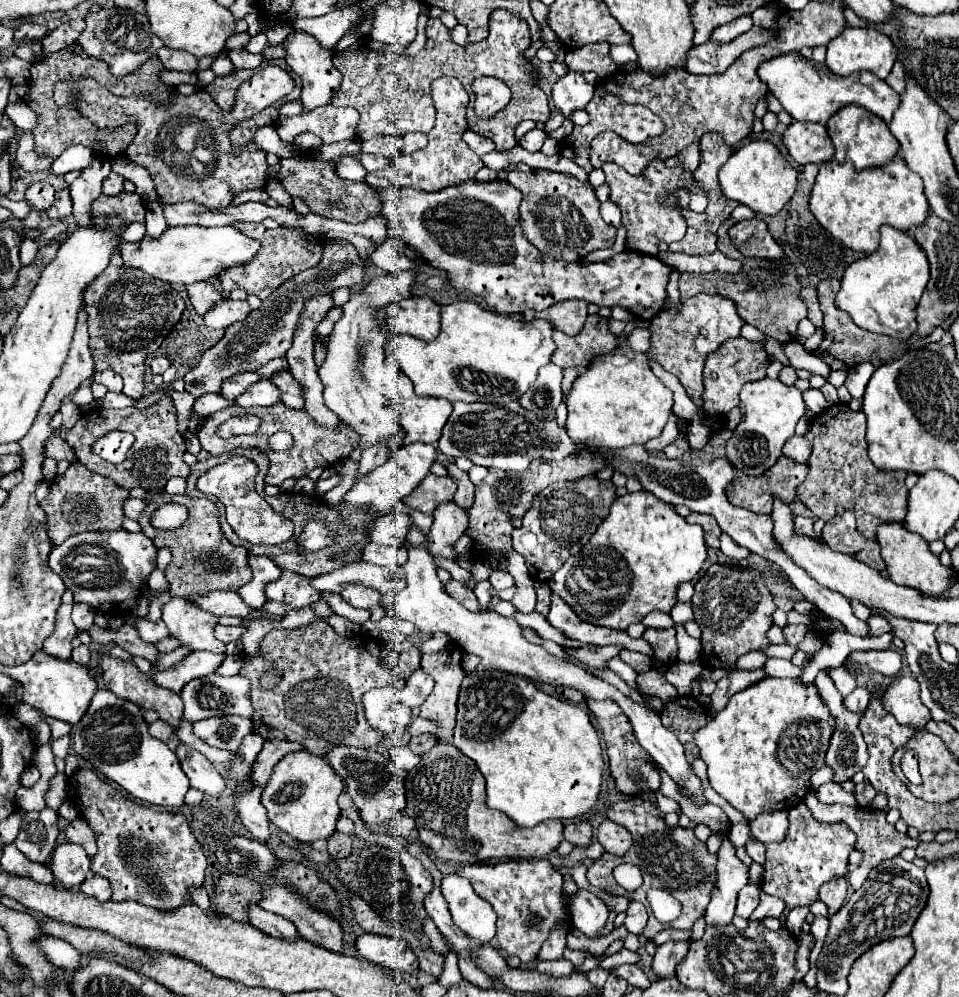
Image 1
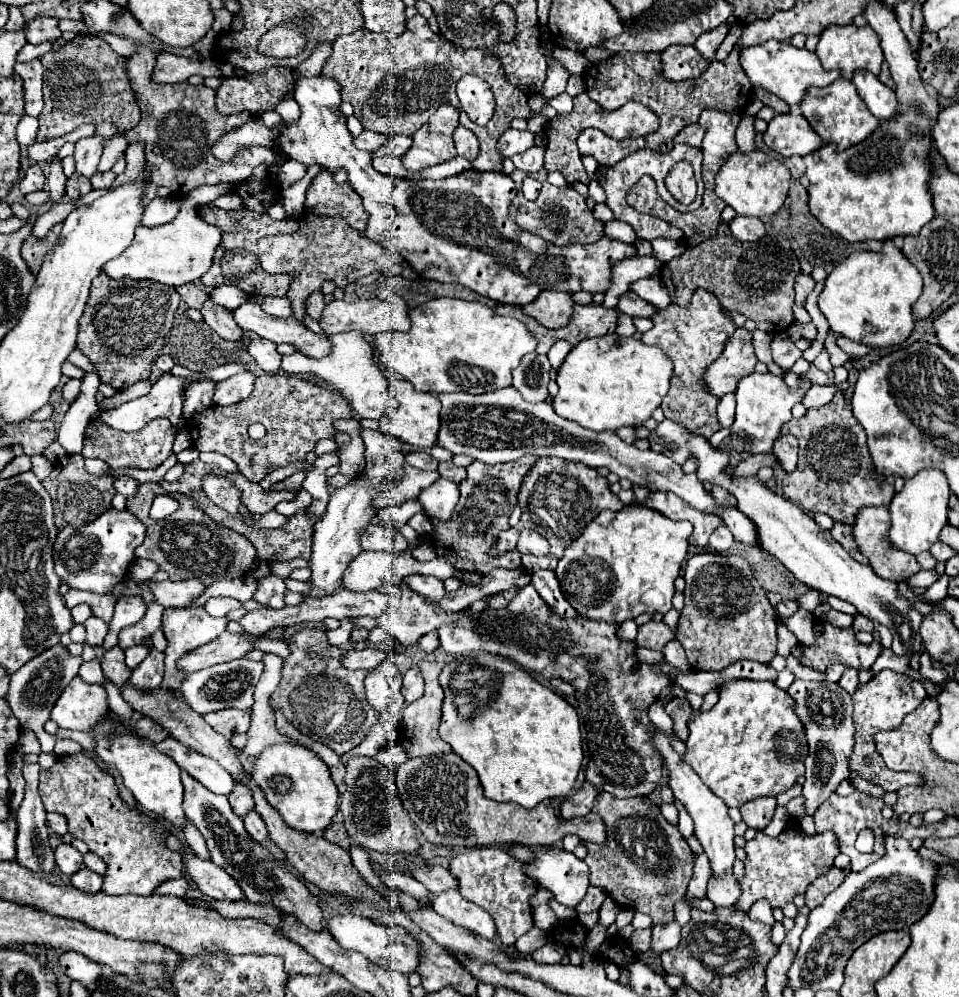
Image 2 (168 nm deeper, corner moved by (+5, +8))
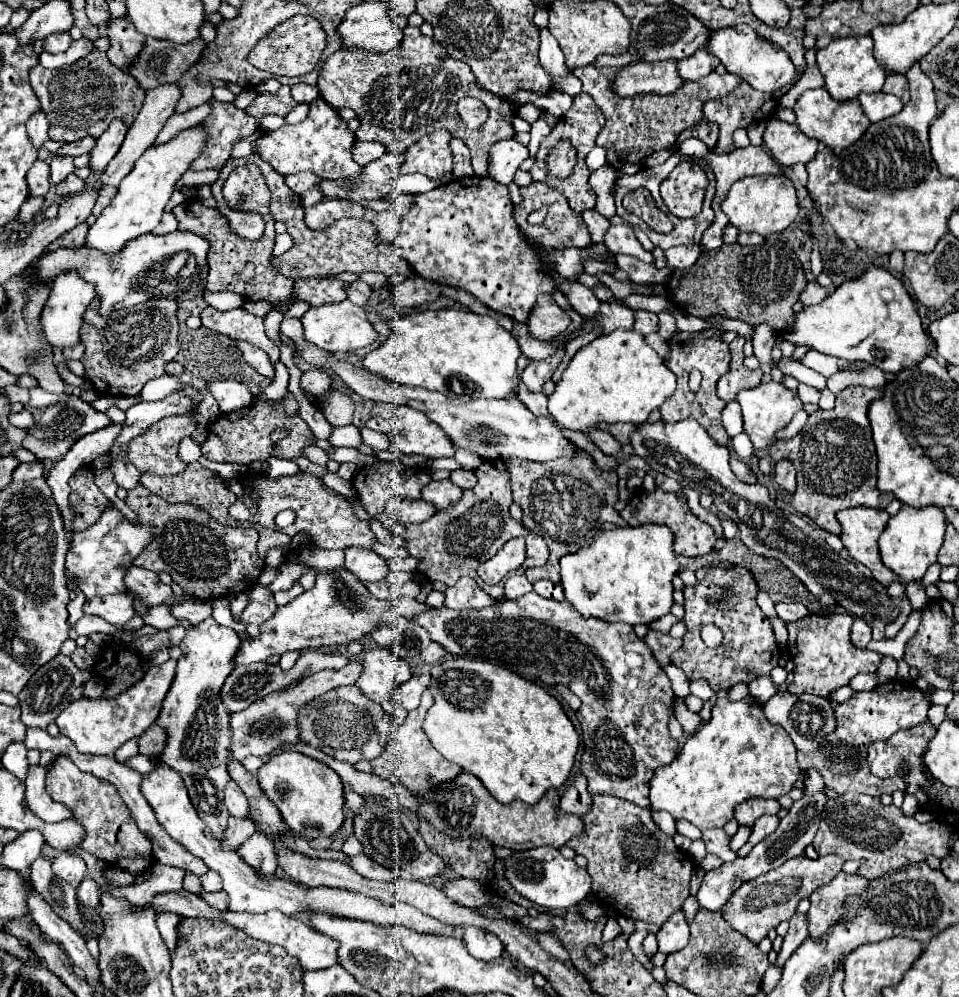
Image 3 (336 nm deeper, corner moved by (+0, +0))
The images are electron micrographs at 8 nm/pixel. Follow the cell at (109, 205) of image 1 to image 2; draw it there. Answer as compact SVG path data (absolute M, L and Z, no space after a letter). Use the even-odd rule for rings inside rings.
M80 174L70 176L68 182L66 182L66 196L68 196L70 200L78 200L80 196L88 194L90 190L92 190L90 180L88 180L88 178L82 178Z

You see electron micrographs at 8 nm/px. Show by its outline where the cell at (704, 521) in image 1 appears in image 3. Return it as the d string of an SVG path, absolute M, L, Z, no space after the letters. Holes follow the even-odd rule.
M637 490L631 500L627 502L625 510L621 512L621 516L625 518L625 522L629 526L641 526L641 524L665 524L673 530L675 534L675 552L679 556L707 556L709 552L713 552L715 548L715 542L717 542L717 536L715 536L715 530L699 520L687 506L687 500L683 494L675 492L675 494L667 494L663 490L655 490L653 494L645 492L645 490Z

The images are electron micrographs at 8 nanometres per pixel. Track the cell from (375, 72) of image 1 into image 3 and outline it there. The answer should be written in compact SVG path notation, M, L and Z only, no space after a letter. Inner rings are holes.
M415 26L405 28L401 44L391 52L375 54L361 48L339 48L323 64L317 88L333 108L353 108L357 112L361 122L361 128L355 132L357 140L381 142L387 152L405 152L419 138L431 134L431 130L449 130L451 136L459 136L469 146L477 176L487 176L491 146L499 140L515 136L513 118L517 116L517 106L479 88L475 74L465 62L451 58L439 42L423 36ZM463 96L483 100L491 112L485 125L477 132L463 126L459 118L457 100Z

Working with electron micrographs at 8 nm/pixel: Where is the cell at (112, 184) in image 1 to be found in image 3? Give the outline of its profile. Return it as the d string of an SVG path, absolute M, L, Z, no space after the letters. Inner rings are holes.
M101 186L99 188L99 196L97 196L97 202L95 202L95 208L93 208L93 216L99 216L101 210L111 202L111 198L117 194L117 188L115 186Z

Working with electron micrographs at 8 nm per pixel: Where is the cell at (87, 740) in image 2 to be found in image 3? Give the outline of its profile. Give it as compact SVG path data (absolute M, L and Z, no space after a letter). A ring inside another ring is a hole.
M135 754L135 756L133 756L133 758L129 758L125 764L127 764L129 768L137 770L139 774L145 774L145 772L149 772L149 770L153 768L155 760L153 760L153 758L149 758L149 756L143 756L143 754Z

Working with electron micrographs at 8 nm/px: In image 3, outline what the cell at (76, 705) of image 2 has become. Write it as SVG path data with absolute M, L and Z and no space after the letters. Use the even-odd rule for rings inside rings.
M167 660L161 666L147 670L147 674L135 682L129 690L119 694L117 698L87 698L81 696L73 700L57 718L57 726L63 736L71 738L79 752L97 754L97 756L113 756L115 750L127 740L141 736L151 724L157 722L161 702L173 682L175 676L175 660Z

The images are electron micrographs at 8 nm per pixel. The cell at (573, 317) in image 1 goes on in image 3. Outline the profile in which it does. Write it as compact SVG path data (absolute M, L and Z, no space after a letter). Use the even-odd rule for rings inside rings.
M539 296L529 318L527 328L531 336L539 340L549 340L557 334L563 334L571 324L571 318L551 296Z

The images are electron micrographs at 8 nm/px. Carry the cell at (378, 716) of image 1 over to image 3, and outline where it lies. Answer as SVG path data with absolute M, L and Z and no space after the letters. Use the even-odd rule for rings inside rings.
M387 648L367 650L363 654L363 664L363 676L355 684L369 700L377 704L391 700L395 688L413 676L409 664L393 656Z

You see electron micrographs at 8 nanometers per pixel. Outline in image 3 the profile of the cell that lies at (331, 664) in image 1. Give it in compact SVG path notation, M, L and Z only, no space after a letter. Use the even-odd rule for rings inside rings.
M337 686L323 696L313 698L297 714L299 738L333 756L335 760L345 760L357 764L359 760L377 758L391 734L391 716L375 702L371 702L357 686Z

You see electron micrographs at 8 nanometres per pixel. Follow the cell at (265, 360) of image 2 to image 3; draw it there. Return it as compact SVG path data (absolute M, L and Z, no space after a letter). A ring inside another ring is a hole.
M205 308L201 312L201 322L209 330L215 330L229 338L245 340L245 342L265 350L273 364L279 360L279 348L267 338L267 334L263 330L263 318L249 314L245 308L235 308L235 310L227 310L227 312L219 312L215 308Z

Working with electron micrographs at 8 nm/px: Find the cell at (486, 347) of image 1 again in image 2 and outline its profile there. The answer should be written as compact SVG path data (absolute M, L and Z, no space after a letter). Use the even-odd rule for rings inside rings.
M434 298L412 308L408 318L412 326L406 334L382 332L374 336L374 352L380 354L388 370L412 382L418 392L484 394L512 386L512 370L524 354L536 348L536 338L522 322L498 316L490 306L480 302Z

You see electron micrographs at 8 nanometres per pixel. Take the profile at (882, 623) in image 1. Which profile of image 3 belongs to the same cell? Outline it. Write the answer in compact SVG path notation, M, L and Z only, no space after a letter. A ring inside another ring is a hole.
M857 618L857 620L853 622L851 640L853 640L855 646L859 646L859 648L865 648L867 642L871 640L871 626L869 626L863 618Z

